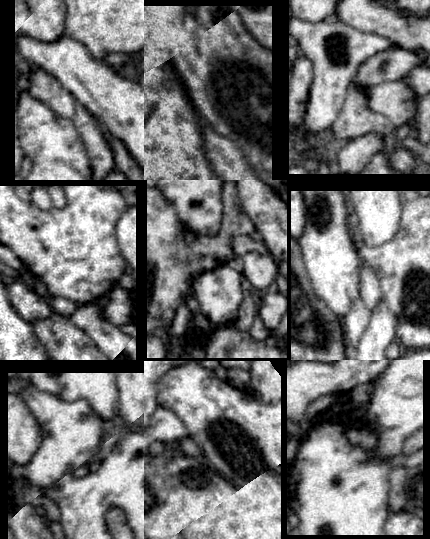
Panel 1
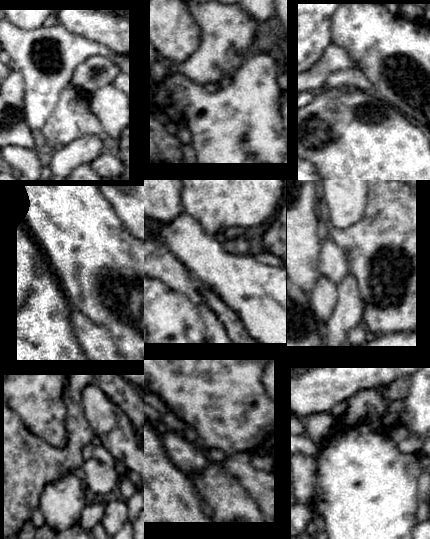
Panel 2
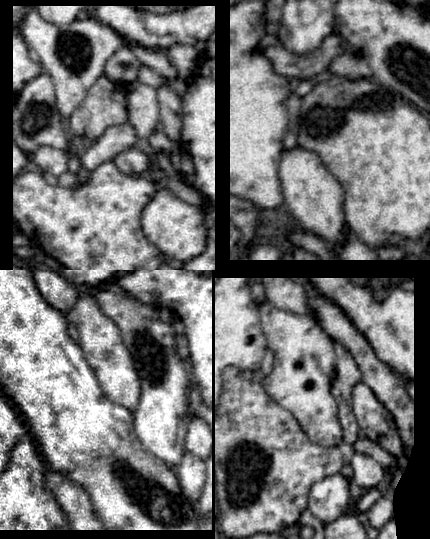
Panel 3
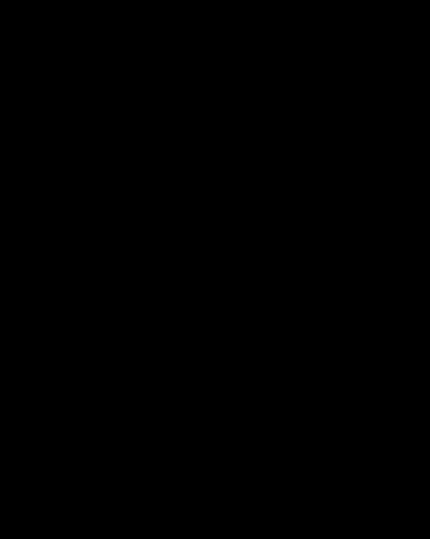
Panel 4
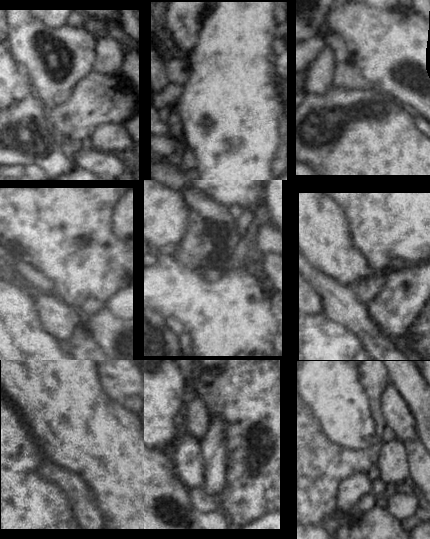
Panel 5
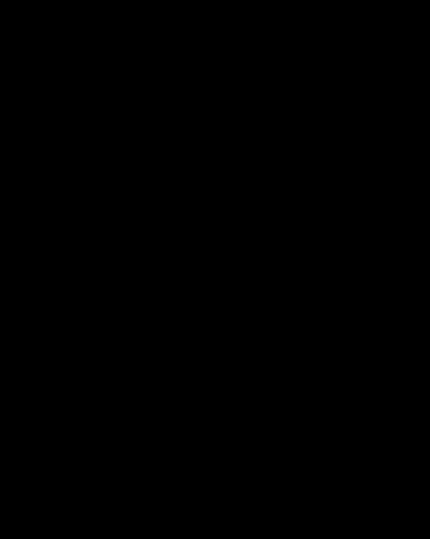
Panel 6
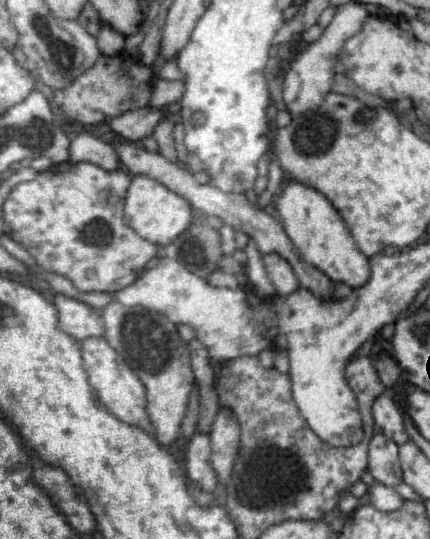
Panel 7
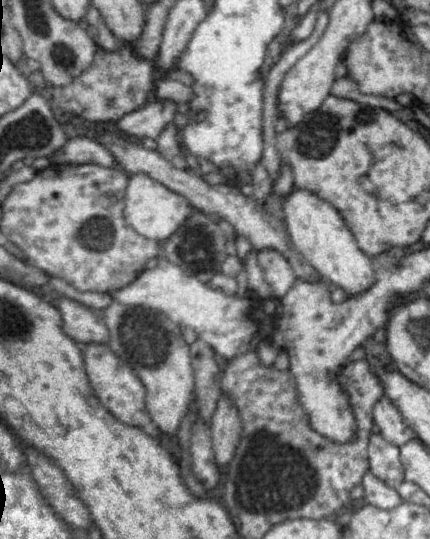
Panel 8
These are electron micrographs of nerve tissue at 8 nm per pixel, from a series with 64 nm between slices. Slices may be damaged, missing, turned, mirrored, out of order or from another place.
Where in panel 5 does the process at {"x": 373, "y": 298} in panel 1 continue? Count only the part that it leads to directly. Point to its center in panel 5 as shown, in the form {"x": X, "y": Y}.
{"x": 199, "y": 417}

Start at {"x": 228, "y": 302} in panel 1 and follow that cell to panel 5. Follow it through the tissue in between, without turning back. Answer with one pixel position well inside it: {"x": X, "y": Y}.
{"x": 349, "y": 494}

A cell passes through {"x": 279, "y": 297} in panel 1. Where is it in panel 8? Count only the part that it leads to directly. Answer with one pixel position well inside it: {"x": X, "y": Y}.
{"x": 376, "y": 492}

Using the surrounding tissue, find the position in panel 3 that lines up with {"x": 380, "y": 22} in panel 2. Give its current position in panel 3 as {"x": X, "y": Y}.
{"x": 383, "y": 8}

